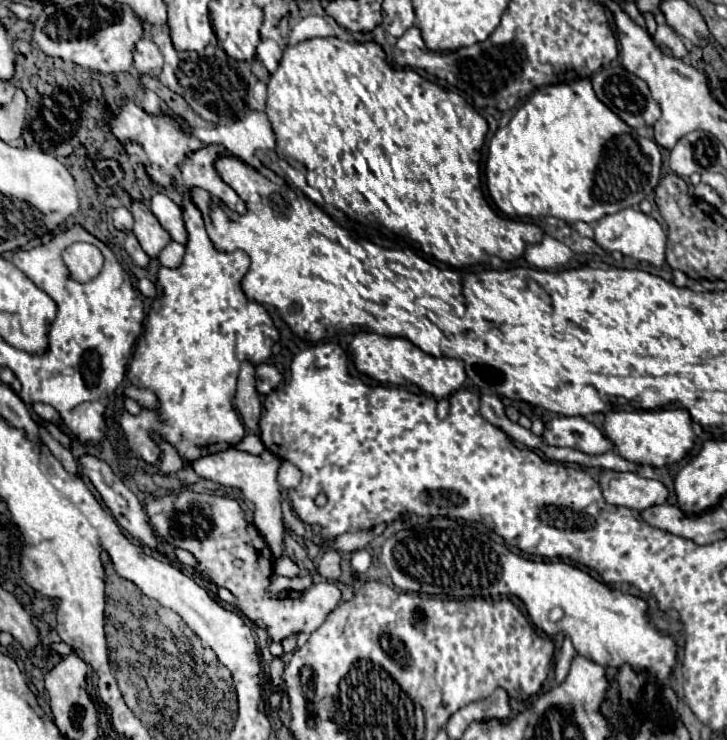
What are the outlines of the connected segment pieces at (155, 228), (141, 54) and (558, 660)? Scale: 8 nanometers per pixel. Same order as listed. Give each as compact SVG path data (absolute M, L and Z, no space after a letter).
M131 201L129 203L129 211L135 217L135 227L133 233L137 237L137 241L141 243L143 251L149 257L157 257L159 251L171 241L169 233L159 225L159 221L155 219L155 215L149 211L149 207L141 201Z
M149 37L139 39L133 47L133 67L135 67L135 71L139 71L141 75L145 75L149 71L159 73L161 65L163 65L163 57L161 57L157 45Z
M565 637L561 649L559 649L557 655L555 655L555 681L557 681L557 683L561 683L563 677L567 677L573 655L575 655L575 647L573 647L571 639Z

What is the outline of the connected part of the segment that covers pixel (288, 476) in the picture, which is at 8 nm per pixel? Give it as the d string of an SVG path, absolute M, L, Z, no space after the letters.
M285 461L285 463L279 467L279 477L277 477L277 481L279 481L279 485L281 485L285 491L287 491L287 489L293 489L293 487L297 487L299 481L301 481L301 471L299 471L293 463Z

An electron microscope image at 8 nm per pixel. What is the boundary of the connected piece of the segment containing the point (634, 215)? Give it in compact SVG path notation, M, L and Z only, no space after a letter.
M623 209L613 215L605 215L595 223L595 243L603 247L605 251L621 251L627 257L633 257L637 261L649 261L657 267L665 263L663 259L663 245L667 243L667 237L663 233L663 227L649 215L641 213L639 209Z

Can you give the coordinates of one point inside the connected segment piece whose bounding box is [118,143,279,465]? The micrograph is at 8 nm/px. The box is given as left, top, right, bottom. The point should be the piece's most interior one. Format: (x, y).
(200, 328)

